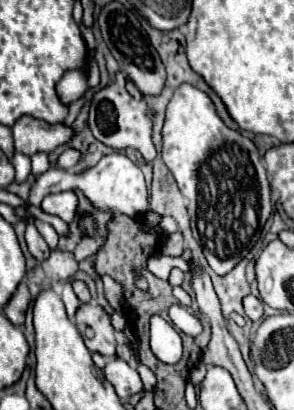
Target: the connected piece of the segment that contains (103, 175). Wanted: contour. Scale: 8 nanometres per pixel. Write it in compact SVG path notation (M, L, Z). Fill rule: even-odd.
M112 152L106 154L94 168L82 172L82 174L72 174L66 170L58 170L58 168L50 168L44 174L40 174L32 188L30 188L30 204L34 206L32 210L40 208L40 202L44 196L52 194L52 192L64 192L64 190L74 190L80 188L84 192L84 196L98 208L98 210L110 210L110 212L122 212L126 216L132 218L140 218L144 216L144 212L148 212L148 194L146 194L146 184L144 184L144 174L142 170L122 152Z

